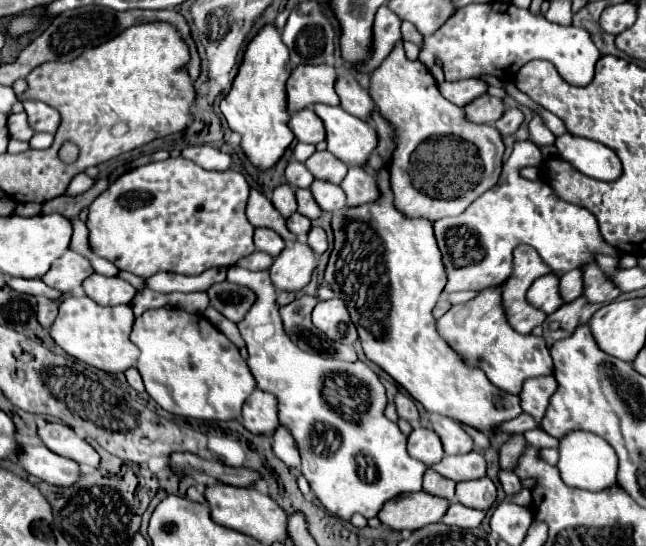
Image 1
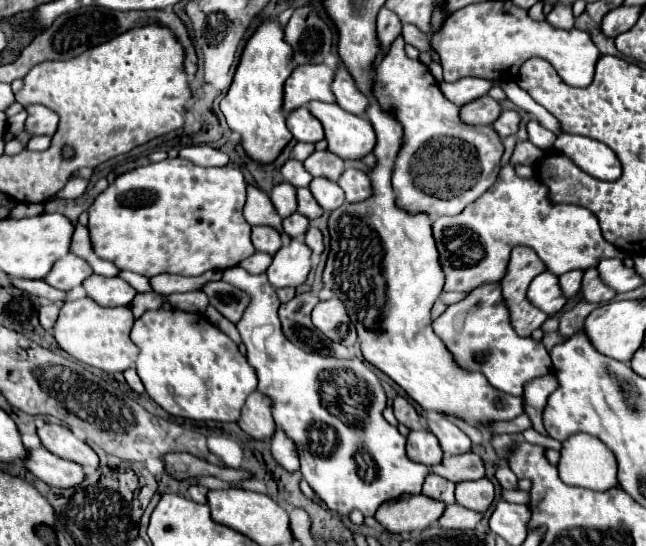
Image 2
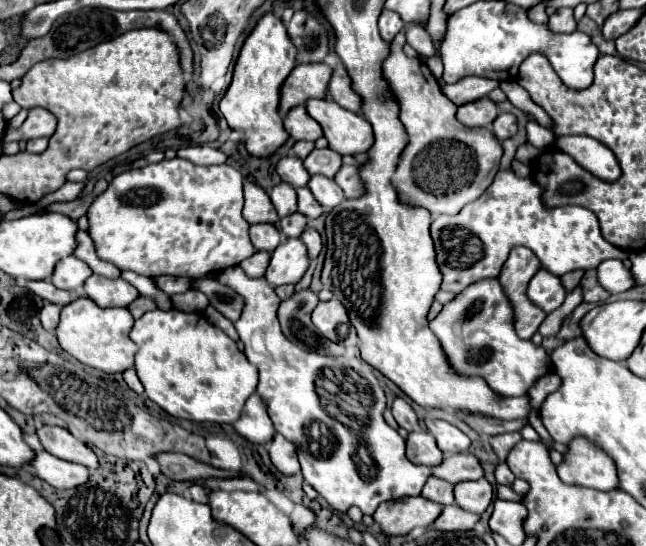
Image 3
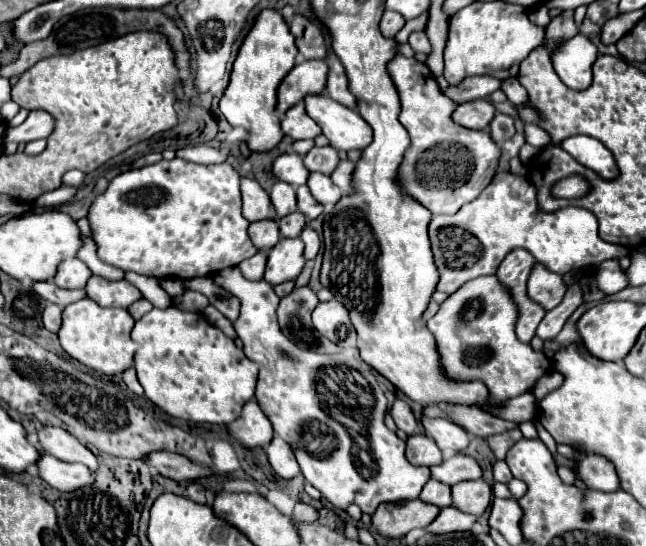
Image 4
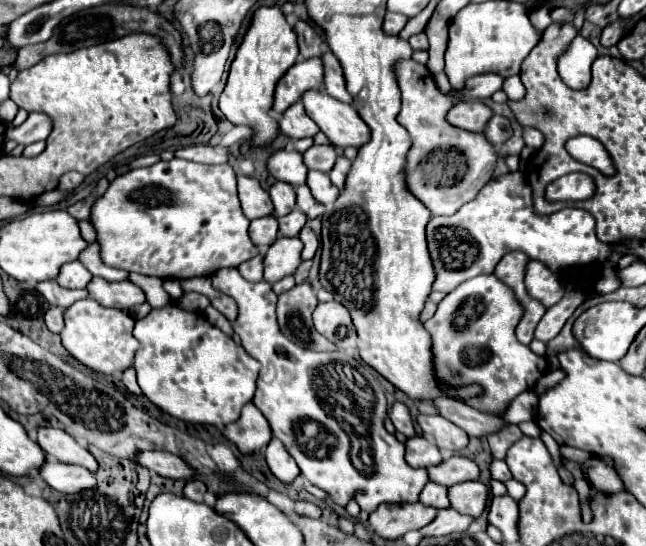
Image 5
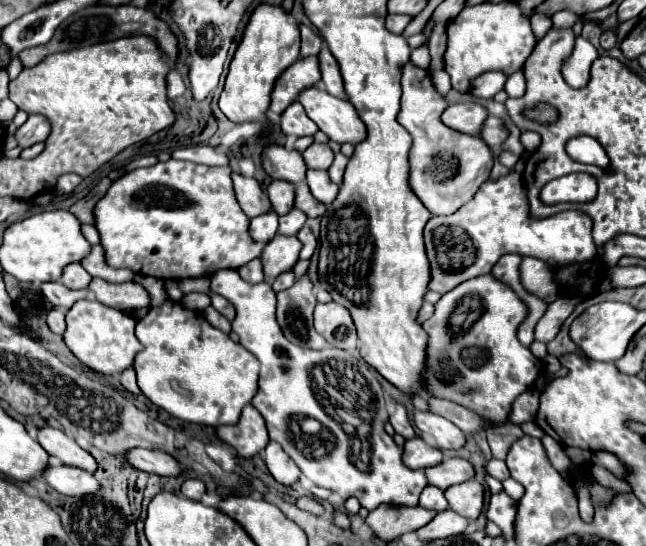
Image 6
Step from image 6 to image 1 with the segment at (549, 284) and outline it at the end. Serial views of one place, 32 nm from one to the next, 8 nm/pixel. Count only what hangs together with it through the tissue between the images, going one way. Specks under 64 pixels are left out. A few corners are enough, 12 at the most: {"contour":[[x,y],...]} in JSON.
{"contour":[[544,274],[528,288],[528,302],[546,314],[564,300],[556,274]]}

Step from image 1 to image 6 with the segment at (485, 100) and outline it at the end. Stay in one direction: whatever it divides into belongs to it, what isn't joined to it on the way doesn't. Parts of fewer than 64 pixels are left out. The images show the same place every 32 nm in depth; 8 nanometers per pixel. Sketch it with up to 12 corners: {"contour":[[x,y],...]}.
{"contour":[[454,104],[442,122],[462,134],[480,134],[486,108]]}

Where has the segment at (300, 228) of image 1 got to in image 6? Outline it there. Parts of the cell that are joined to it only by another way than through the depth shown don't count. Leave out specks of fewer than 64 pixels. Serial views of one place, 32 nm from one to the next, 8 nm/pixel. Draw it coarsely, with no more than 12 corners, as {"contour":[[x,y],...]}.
{"contour":[[292,208],[280,216],[278,234],[292,236],[306,222],[306,214]]}

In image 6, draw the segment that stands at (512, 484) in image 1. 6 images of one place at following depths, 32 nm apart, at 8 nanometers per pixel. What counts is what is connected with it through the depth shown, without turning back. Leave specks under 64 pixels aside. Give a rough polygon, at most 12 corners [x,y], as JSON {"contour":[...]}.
{"contour":[[488,460],[486,472],[500,482],[510,476],[504,460]]}

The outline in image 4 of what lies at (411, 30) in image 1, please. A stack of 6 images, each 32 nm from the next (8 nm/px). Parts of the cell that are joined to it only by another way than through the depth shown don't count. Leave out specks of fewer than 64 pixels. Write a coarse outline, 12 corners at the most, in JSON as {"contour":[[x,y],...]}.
{"contour":[[424,30],[412,32],[408,44],[414,52],[430,54]]}

